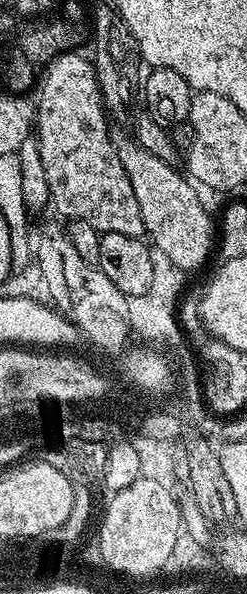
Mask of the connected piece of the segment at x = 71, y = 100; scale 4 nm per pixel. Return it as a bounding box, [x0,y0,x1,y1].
[37,51,144,238]

